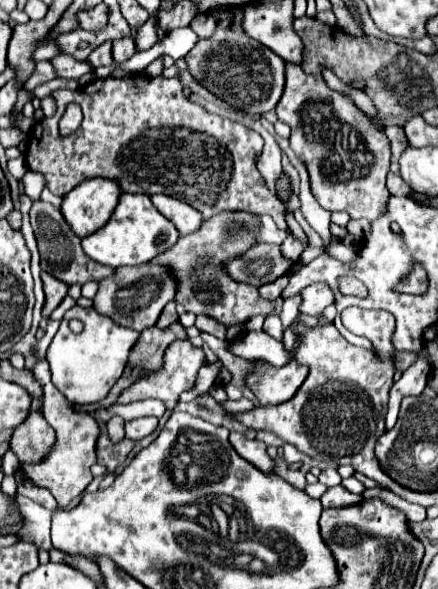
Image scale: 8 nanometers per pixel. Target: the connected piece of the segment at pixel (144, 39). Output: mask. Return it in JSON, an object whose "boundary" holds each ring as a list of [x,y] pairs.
{"boundary":[[[149,17],[149,21],[139,29],[139,33],[135,37],[135,49],[137,51],[145,51],[145,49],[149,49],[149,47],[155,45],[155,41],[157,41],[155,21],[157,21],[157,17]]]}

